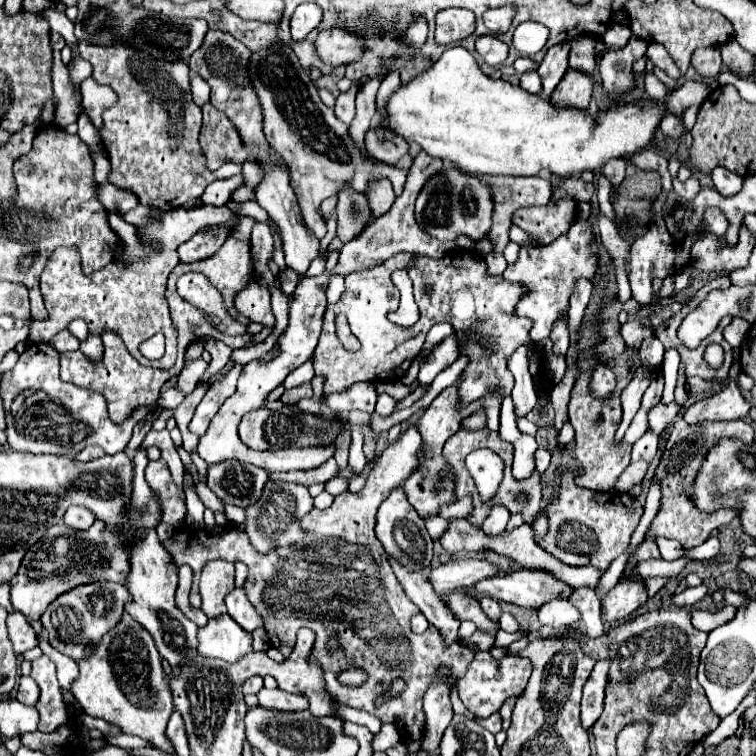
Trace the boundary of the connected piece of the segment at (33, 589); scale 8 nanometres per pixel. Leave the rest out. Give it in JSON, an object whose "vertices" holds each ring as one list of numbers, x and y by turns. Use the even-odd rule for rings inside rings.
{"vertices":[[95,521,87,531,75,531,67,525,55,525,23,557,15,585,11,587,11,603,31,621,43,615,51,599,55,599,63,591,69,591,71,587,95,581,115,581,123,585,125,575,127,555,119,551,115,535,111,535,107,527,103,527,103,523],[59,537,69,539,69,543,75,543,75,547,71,547,69,543,65,547,65,541,57,541]]}

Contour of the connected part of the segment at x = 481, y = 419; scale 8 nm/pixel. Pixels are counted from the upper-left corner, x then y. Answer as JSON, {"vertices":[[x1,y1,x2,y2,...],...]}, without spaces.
{"vertices":[[481,409,481,411,477,411,477,413,469,415,469,417,465,417,465,419,461,421,461,429,467,429,467,431,485,429,485,421,487,421,487,417,485,417,485,409]]}

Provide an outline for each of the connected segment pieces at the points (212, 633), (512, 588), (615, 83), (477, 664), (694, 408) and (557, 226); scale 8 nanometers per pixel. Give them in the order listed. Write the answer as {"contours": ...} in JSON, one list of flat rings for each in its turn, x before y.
{"contours":[[[229,615,213,617,205,627,199,627,197,641,197,653,201,657,223,659,227,663,237,663,253,651,253,635]],[[521,569,503,577,485,577,473,585,477,593,489,593,489,597,515,603,521,607,537,609,539,605,555,599,567,597,571,589,557,581,553,575,545,571,529,571]],[[631,37,629,45,615,51,605,51,599,57,599,73,603,79,603,87,609,95,623,93,635,87,631,65,645,57,647,43,639,37]],[[477,651,475,659,471,661,467,673,463,679,459,679,459,695,461,701,465,703,465,707,477,717,477,719,485,719,491,713,499,711,499,707,503,705,503,701,511,695,521,695,521,691,527,687,531,675,531,663,525,657,519,655,507,655,503,659,493,659,489,655,489,651]],[[734,361,728,374,729,385,721,393,717,393,713,397,707,397,707,399,701,399,701,401,687,407,687,411,683,413,683,419,686,423,747,417,751,405,745,401,745,397,741,395,737,386,738,377,742,372,738,366,740,366,739,361]],[[561,199,557,205,549,203,545,207,519,209,513,215,513,223,541,239,543,245,547,245,559,235,567,233,569,227,575,223,575,201]]]}

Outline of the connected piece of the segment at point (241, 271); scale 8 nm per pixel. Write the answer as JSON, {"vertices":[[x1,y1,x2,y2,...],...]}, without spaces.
{"vertices":[[240,215,235,229,229,233,229,237,225,239,223,247,213,255,201,261,192,263,179,263,169,275,169,283,167,283,167,291,177,291,176,283,178,278,185,272,199,271,202,272,209,281,223,291,223,305,225,309,229,309,229,315,243,325,249,324,249,319,239,315,233,309,233,297,237,291,241,291,249,281,251,281,251,269,249,269,249,243,251,243,251,232,253,228,253,218]]}

